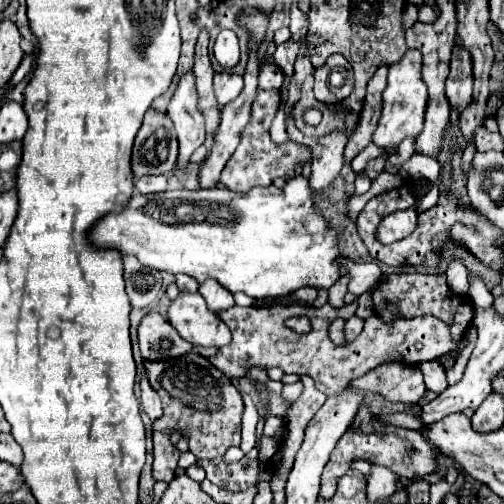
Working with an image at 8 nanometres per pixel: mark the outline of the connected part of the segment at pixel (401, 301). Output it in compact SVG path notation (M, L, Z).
M391 274L387 276L385 284L379 286L379 290L373 294L377 314L391 322L395 318L415 318L415 316L437 316L443 322L449 322L453 328L453 336L461 336L471 324L471 308L469 300L461 296L453 296L451 288L445 282L445 276L429 276L429 274Z

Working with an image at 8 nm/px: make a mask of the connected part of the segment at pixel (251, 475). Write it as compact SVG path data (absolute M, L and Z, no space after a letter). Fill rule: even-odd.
M241 458L239 462L213 462L213 460L199 460L205 468L207 478L217 484L219 488L241 492L255 486L259 476L259 462Z

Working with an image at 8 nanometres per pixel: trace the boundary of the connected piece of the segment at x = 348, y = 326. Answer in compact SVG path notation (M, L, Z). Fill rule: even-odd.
M351 316L345 320L345 340L347 342L353 342L359 334L361 334L361 328L363 328L363 320L357 318L357 316Z

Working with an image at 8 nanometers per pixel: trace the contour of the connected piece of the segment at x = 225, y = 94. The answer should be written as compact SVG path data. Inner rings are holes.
M223 72L219 74L219 100L221 104L229 104L229 100L235 100L243 90L243 78Z

